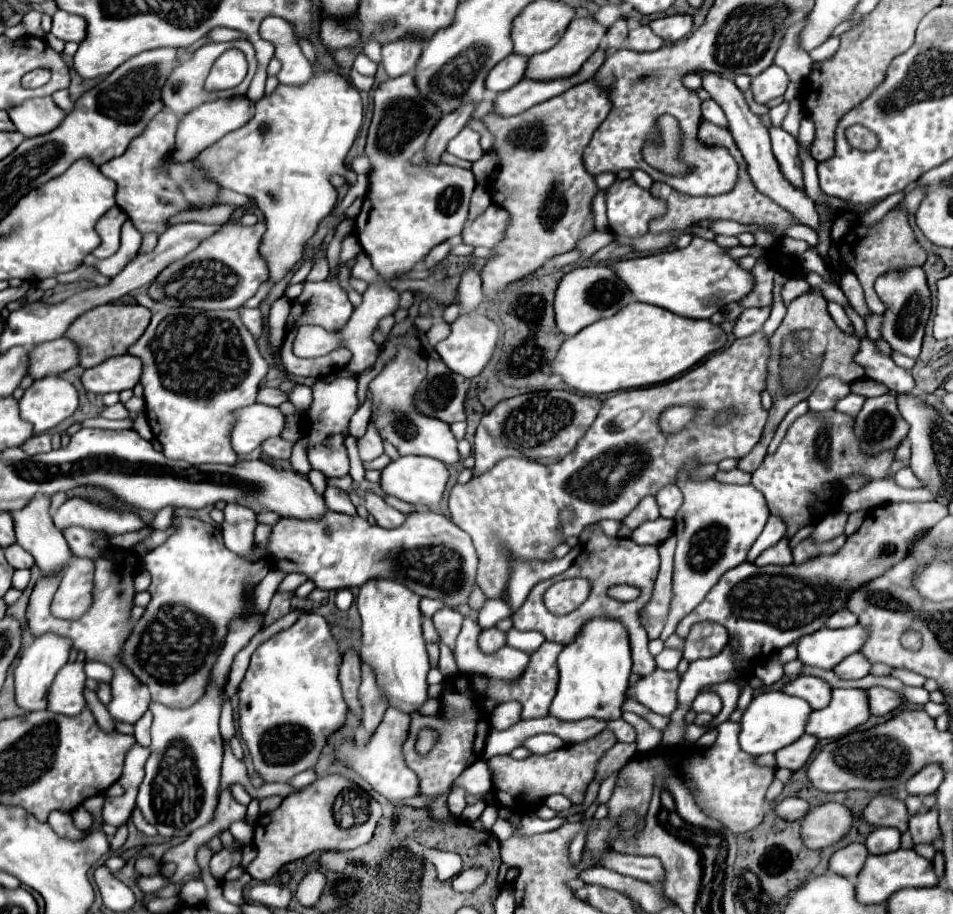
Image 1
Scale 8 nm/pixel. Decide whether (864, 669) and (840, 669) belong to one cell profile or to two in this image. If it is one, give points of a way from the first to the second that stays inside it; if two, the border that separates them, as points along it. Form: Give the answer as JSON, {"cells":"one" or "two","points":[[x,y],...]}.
{"cells":"one","points":[[852,666]]}

